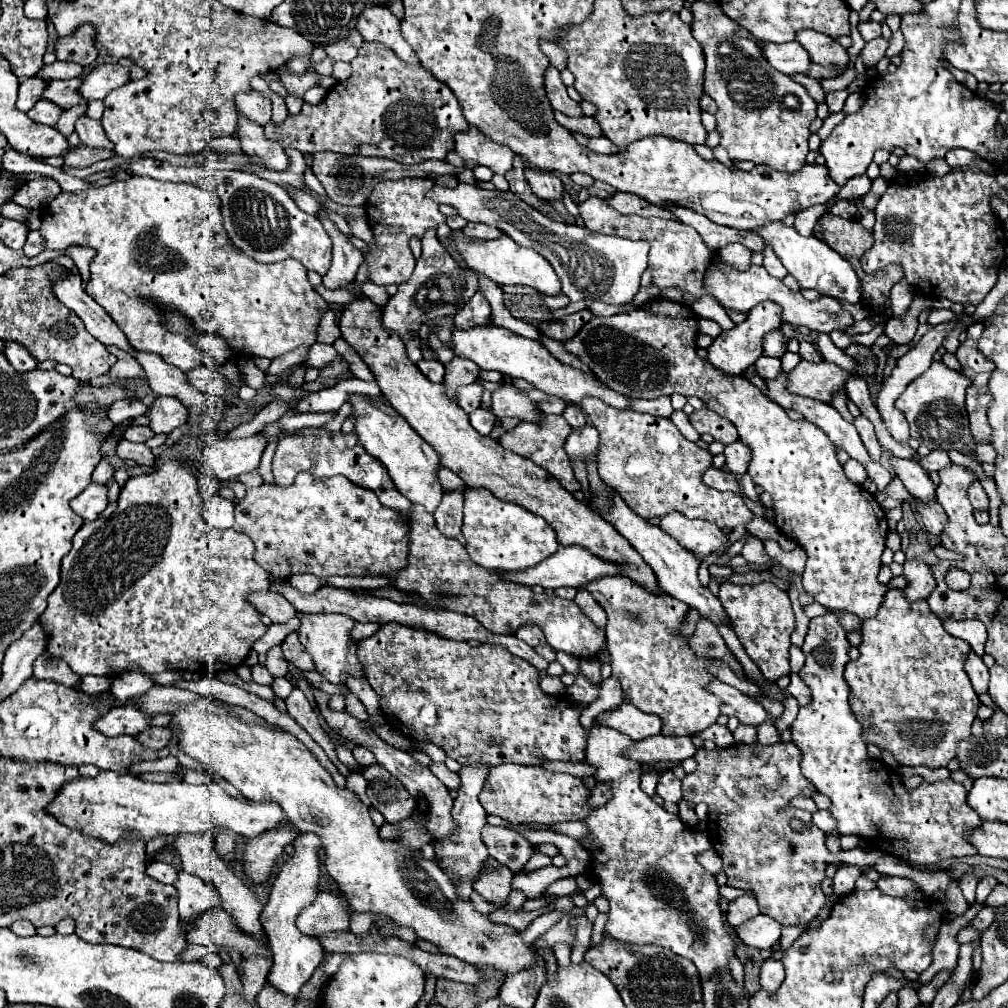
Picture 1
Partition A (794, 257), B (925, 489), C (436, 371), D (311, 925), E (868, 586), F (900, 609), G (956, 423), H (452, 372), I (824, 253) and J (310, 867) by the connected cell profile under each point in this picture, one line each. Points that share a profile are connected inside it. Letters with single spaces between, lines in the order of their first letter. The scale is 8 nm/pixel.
A I
B
C
D
E
F
G
H
J

